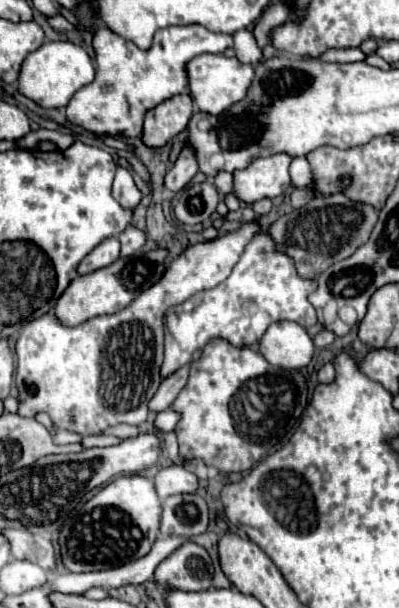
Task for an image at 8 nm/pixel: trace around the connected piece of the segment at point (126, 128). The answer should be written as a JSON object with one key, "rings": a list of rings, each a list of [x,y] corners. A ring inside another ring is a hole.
{"rings":[[[200,25],[166,27],[154,33],[150,49],[142,51],[134,43],[116,35],[108,27],[100,27],[92,39],[96,77],[90,85],[78,89],[66,105],[70,123],[112,137],[138,137],[142,133],[144,113],[172,95],[188,91],[186,63],[202,53],[224,53],[232,47],[232,35],[212,33]]]}

